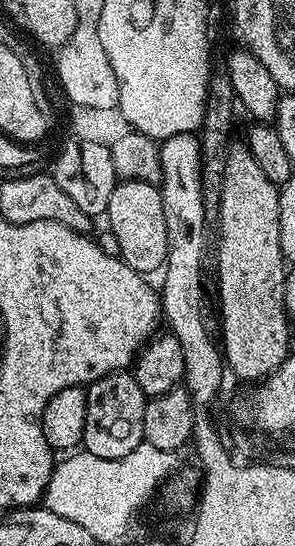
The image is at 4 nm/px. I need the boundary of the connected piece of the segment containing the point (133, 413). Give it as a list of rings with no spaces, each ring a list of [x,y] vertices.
[[[130,371],[111,372],[86,385],[85,430],[82,447],[97,458],[125,458],[129,450],[144,443],[145,406],[148,397],[143,395]]]

